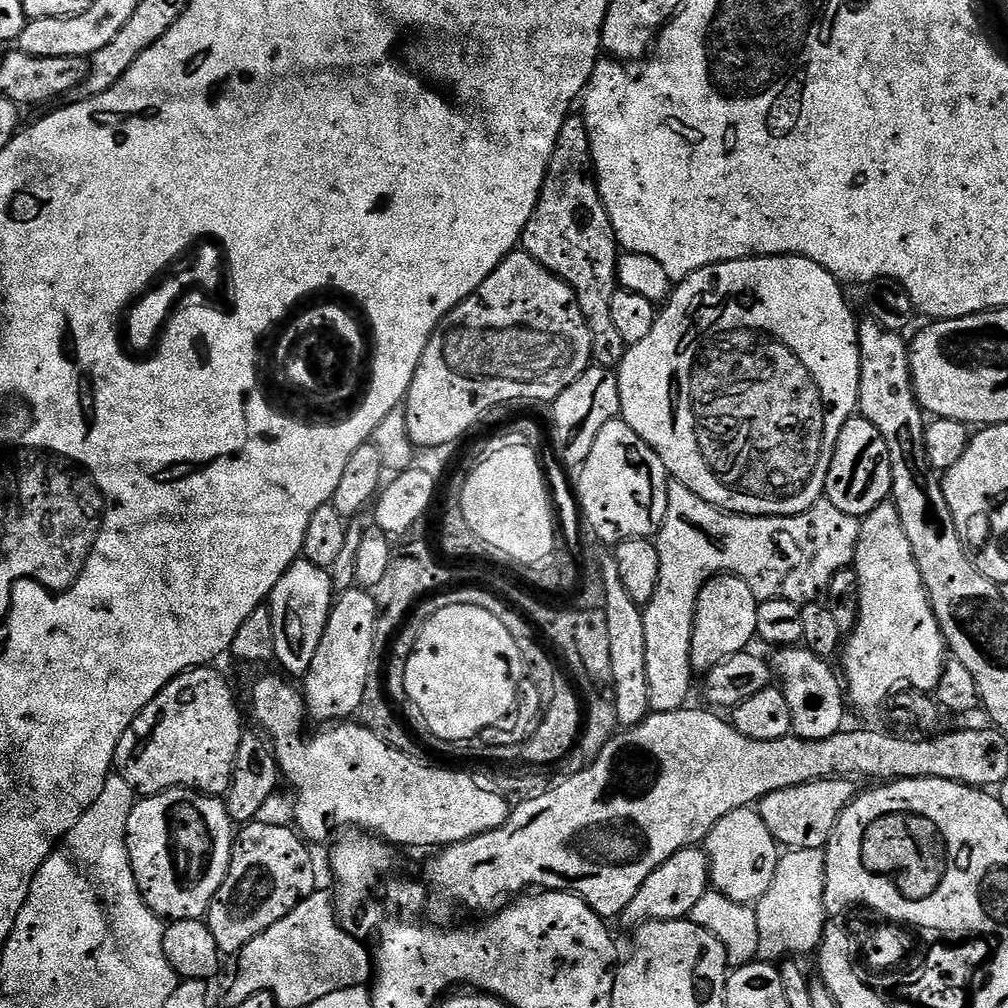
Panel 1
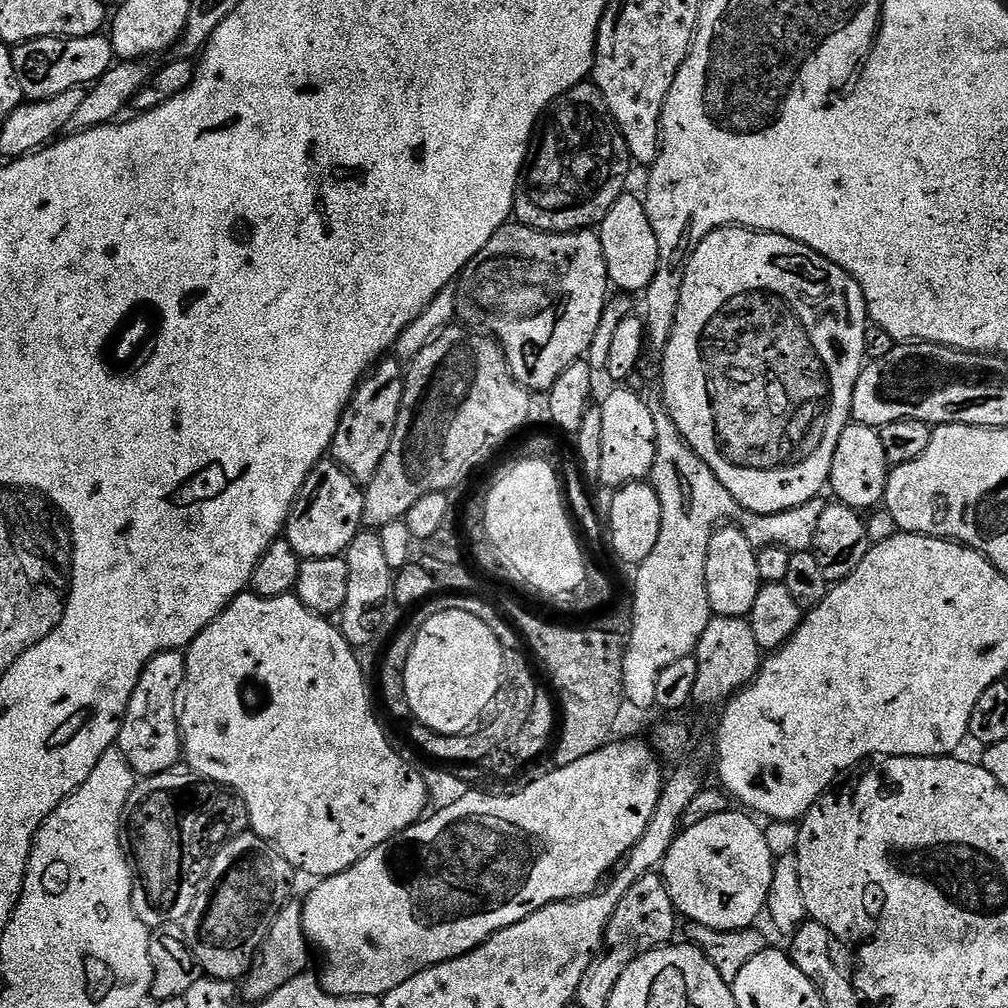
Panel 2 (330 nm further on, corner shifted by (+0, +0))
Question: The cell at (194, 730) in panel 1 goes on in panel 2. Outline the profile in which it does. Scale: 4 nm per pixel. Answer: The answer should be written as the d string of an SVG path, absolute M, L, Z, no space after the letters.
M159 652L152 656L138 678L130 706L120 727L118 747L137 777L157 776L173 771L182 760L182 737L178 701L186 687L185 653Z

